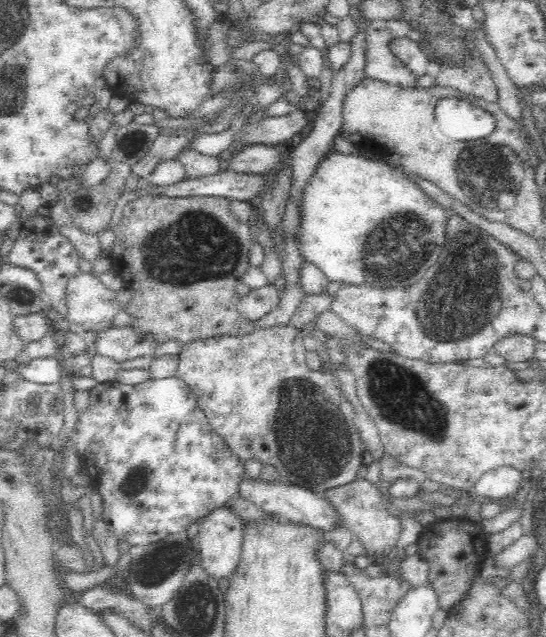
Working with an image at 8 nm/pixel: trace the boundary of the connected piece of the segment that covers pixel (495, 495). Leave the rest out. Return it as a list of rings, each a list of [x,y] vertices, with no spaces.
[[[501,465],[485,471],[475,483],[473,490],[477,500],[513,499],[525,480],[518,468]]]

